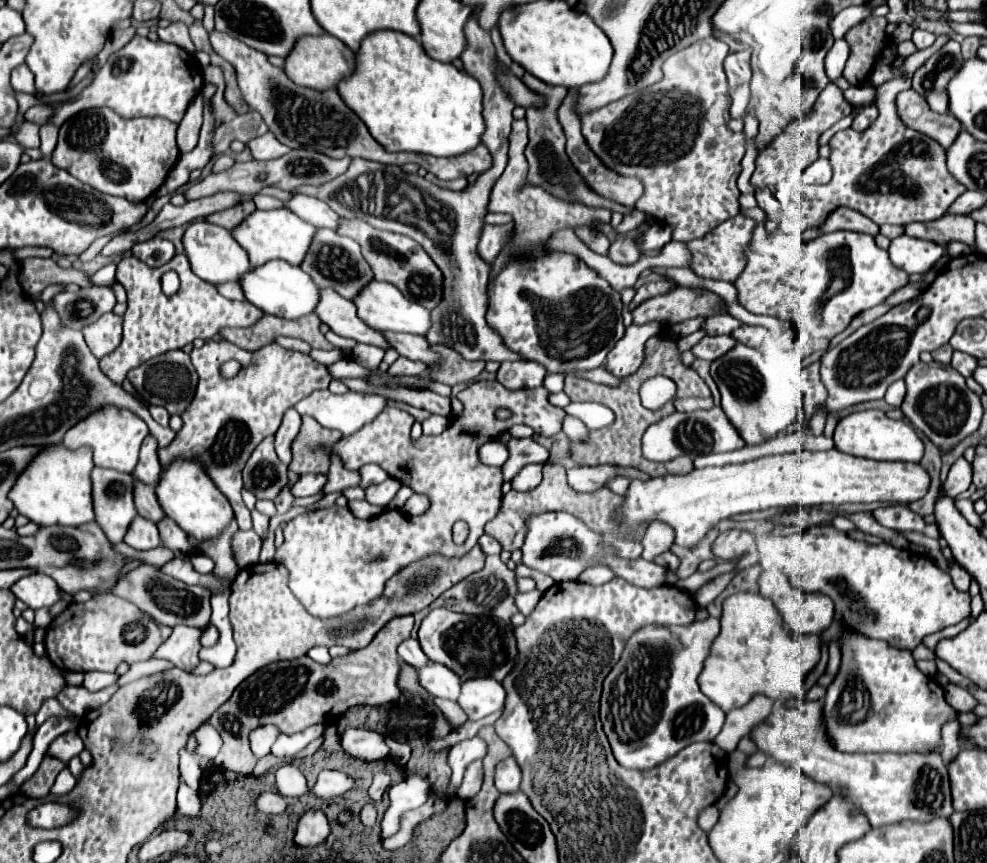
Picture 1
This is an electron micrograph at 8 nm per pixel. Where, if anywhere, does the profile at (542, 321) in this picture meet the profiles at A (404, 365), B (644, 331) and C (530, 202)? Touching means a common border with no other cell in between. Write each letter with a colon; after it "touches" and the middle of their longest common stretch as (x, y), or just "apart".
A: apart
B: touches (613, 346)
C: touches (520, 254)

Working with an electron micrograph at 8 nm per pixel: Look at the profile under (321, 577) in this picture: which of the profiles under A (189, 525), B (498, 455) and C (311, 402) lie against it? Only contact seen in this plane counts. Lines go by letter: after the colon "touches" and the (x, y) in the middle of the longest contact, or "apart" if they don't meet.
A: apart
B: touches (479, 458)
C: touches (365, 424)

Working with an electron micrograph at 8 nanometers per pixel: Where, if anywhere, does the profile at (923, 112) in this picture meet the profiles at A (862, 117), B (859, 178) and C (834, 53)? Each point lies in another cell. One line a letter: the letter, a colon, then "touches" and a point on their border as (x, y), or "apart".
A: apart
B: touches (910, 127)
C: apart

